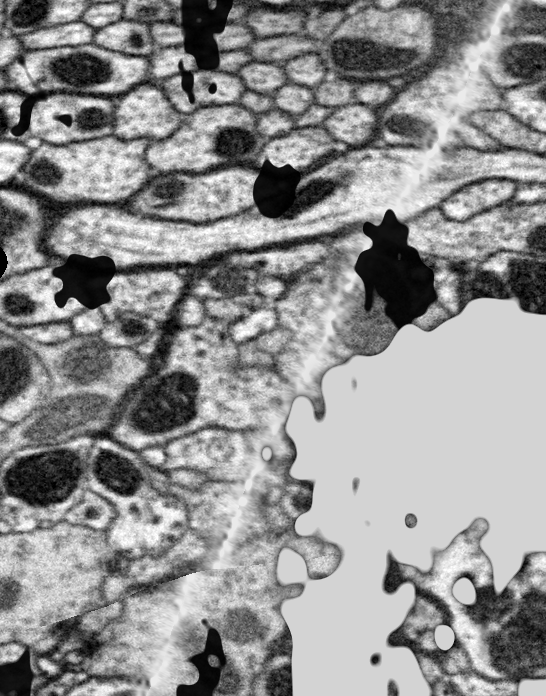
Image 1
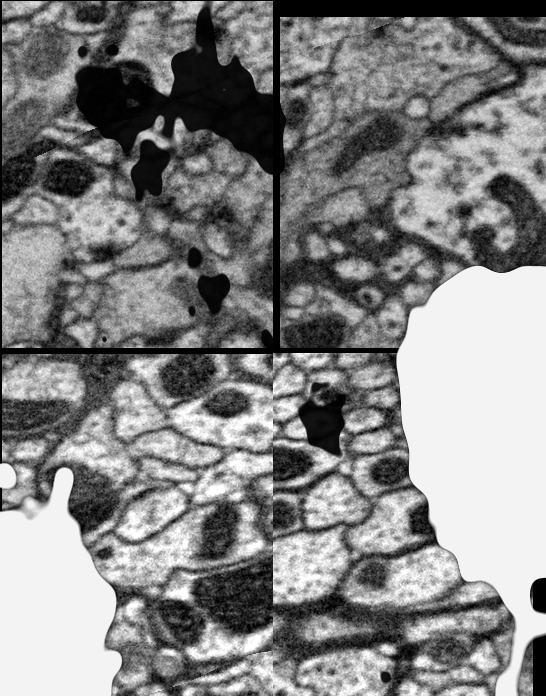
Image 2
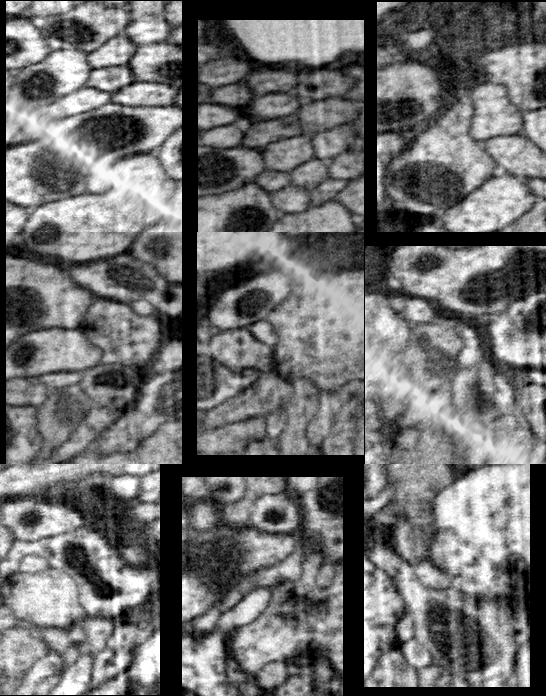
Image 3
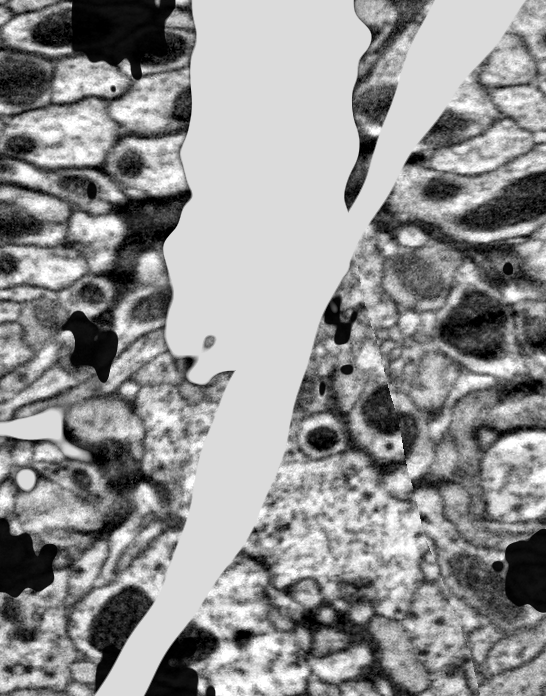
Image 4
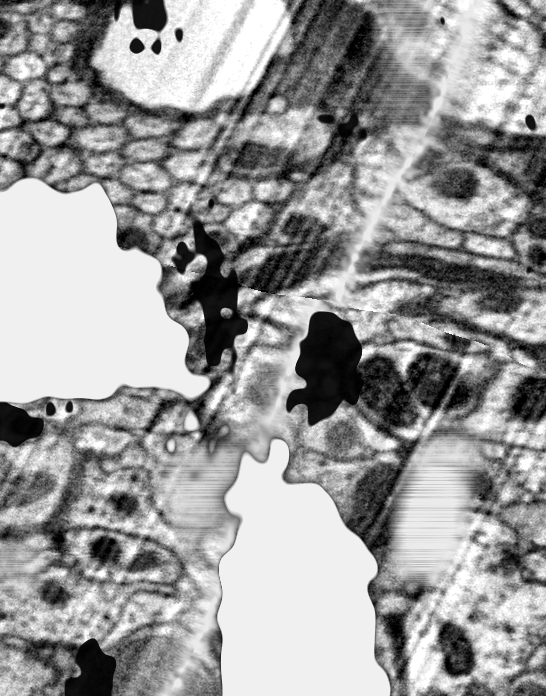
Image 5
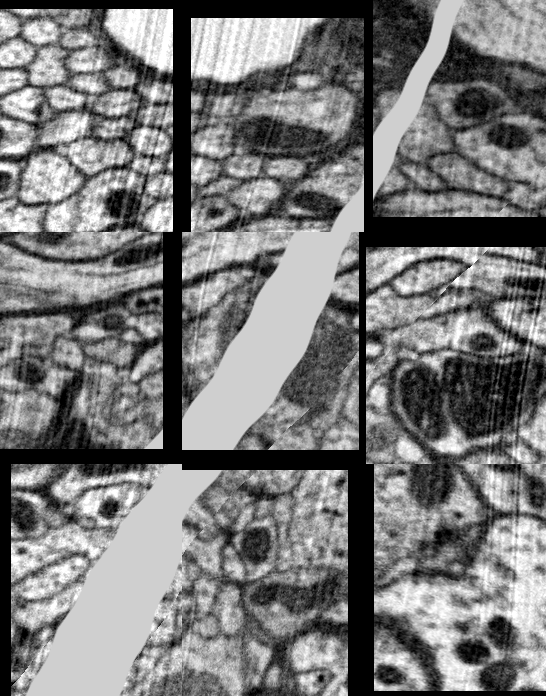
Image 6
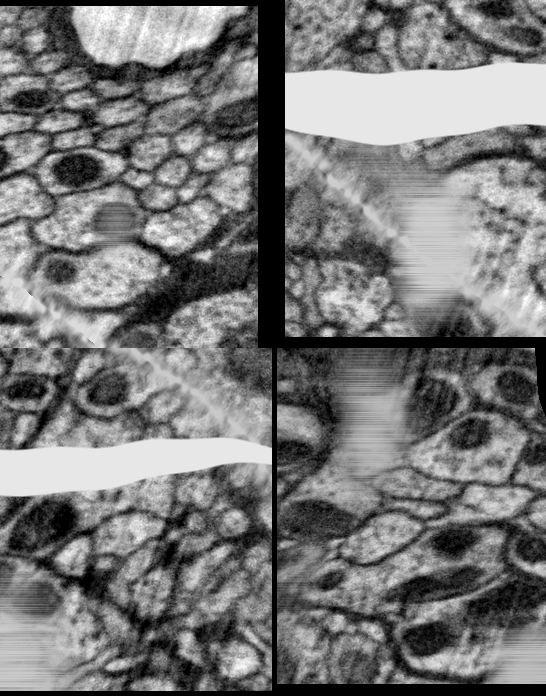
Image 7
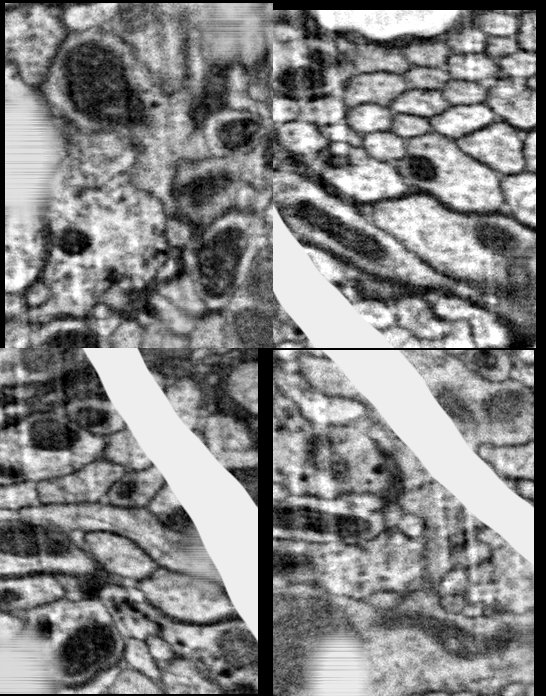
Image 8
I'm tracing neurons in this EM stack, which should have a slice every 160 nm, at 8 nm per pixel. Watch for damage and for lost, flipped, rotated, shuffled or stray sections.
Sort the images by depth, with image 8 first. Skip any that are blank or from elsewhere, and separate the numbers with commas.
8, 5, 6, 1, 2, 7, 3, 4

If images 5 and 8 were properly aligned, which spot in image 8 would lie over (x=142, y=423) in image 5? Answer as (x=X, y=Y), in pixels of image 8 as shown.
(x=318, y=376)

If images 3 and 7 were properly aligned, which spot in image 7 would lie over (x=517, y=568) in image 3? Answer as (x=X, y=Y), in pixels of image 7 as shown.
(x=510, y=263)

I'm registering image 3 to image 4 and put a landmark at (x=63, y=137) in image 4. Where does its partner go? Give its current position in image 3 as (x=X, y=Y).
(x=104, y=223)

